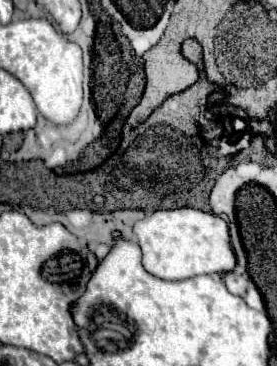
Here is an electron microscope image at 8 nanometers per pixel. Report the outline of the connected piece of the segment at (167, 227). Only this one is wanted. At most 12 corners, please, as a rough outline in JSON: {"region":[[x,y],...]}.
{"region":[[197,208],[135,224],[163,280],[235,268],[227,222]]}

